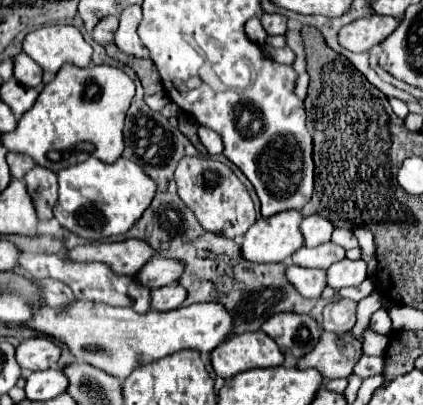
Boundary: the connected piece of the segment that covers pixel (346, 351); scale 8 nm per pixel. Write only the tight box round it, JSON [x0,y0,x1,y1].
[297,332,361,382]

